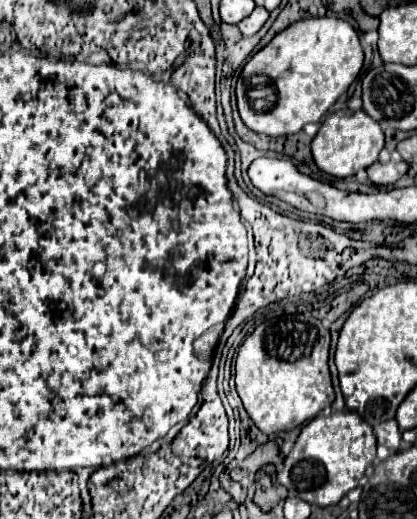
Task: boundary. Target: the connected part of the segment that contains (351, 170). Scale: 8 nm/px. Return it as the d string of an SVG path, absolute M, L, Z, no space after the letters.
M349 108L327 114L325 122L321 124L317 136L311 142L315 164L323 172L335 178L353 176L357 170L367 168L373 162L377 162L377 156L383 150L383 146L385 146L385 134L379 128L379 124L371 116L367 116L367 112L349 110Z

